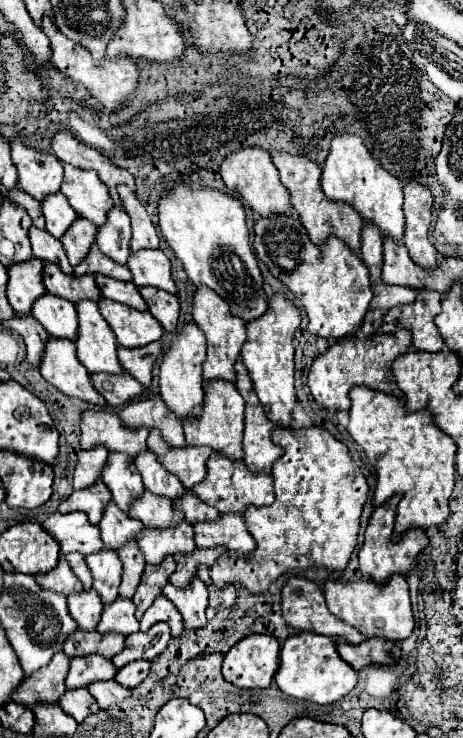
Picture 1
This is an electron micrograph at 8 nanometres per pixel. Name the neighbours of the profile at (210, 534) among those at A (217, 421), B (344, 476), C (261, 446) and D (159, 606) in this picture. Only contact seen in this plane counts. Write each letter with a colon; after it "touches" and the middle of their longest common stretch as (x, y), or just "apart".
A: apart
B: touches (252, 538)
C: apart
D: apart

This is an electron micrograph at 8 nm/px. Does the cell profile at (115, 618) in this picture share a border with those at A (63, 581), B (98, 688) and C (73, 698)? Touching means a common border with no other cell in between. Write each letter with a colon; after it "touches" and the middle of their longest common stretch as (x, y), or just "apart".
A: apart
B: apart
C: apart

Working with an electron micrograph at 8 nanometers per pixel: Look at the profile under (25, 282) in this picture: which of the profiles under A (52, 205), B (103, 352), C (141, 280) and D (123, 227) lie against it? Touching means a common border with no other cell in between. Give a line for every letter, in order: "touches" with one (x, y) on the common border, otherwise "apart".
A: apart
B: apart
C: apart
D: apart

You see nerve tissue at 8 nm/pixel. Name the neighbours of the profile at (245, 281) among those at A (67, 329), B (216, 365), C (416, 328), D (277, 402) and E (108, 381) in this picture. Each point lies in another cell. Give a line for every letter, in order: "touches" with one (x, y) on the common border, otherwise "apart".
A: apart
B: touches (223, 299)
C: apart
D: touches (261, 314)
E: apart

